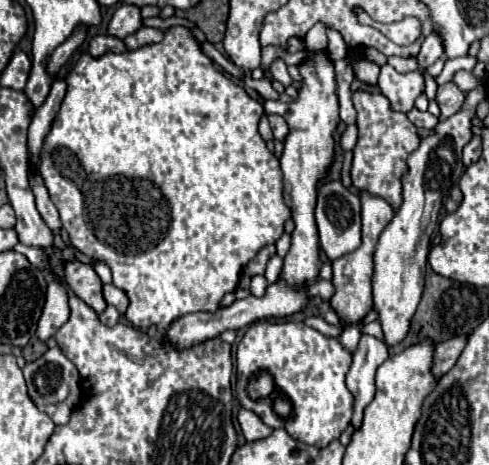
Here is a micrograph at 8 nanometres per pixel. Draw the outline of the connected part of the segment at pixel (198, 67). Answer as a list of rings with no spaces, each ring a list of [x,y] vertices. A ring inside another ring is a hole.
[[[171,26],[165,38],[157,44],[149,44],[125,54],[107,52],[99,58],[93,58],[89,52],[83,52],[77,64],[67,74],[67,94],[61,104],[59,114],[55,116],[49,134],[41,146],[41,174],[53,204],[59,210],[61,224],[69,234],[69,242],[87,256],[103,260],[113,274],[113,284],[125,290],[129,298],[129,308],[125,318],[135,328],[157,326],[163,332],[171,320],[189,312],[215,312],[227,292],[233,292],[239,282],[239,274],[245,264],[267,244],[275,244],[283,234],[283,224],[291,218],[291,210],[283,200],[283,176],[279,160],[271,154],[257,132],[263,106],[253,100],[243,86],[229,80],[225,74],[215,70],[213,60],[201,52],[199,40],[185,26]]]

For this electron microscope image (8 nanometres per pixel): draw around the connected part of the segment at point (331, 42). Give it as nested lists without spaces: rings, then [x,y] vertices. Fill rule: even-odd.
[[[334,29],[326,30],[328,38],[328,50],[334,61],[344,59],[348,55],[348,50],[342,36]]]

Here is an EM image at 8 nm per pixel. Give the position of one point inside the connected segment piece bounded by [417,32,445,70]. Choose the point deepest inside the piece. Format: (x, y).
(431, 50)

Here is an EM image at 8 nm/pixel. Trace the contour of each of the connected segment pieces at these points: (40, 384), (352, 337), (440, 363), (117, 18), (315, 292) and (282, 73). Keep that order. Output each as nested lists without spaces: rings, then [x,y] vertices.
[[[49,348],[39,360],[25,364],[23,368],[29,396],[35,402],[35,406],[49,414],[49,418],[55,424],[67,424],[71,418],[73,408],[81,402],[81,374],[77,372],[77,366],[61,352],[61,348]]]
[[[361,322],[361,324],[353,324],[353,326],[343,328],[343,334],[341,334],[339,342],[341,342],[347,350],[351,350],[351,352],[353,352],[353,348],[357,348],[357,344],[359,344],[359,340],[361,340],[363,326],[365,326],[365,322]]]
[[[453,336],[435,346],[435,358],[433,358],[435,376],[443,376],[445,372],[449,372],[455,366],[457,358],[461,356],[461,352],[465,348],[465,340],[467,340],[467,336]]]
[[[121,4],[111,22],[109,22],[109,30],[107,34],[117,36],[117,38],[127,38],[129,34],[137,32],[139,28],[143,28],[143,18],[141,18],[141,8],[137,8],[135,4]]]
[[[315,280],[313,284],[305,286],[305,292],[313,298],[321,298],[321,300],[329,300],[333,296],[333,284],[329,280]]]
[[[275,60],[275,62],[271,64],[271,72],[273,72],[275,80],[279,80],[283,86],[291,84],[291,76],[287,74],[287,66],[285,66],[283,60]]]

